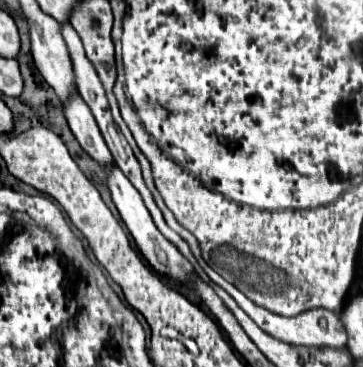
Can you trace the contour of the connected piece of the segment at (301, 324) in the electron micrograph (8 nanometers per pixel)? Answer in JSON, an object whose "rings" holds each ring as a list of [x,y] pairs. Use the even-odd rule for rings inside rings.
{"rings":[[[170,211],[166,213],[166,223],[190,245],[190,251],[194,253],[194,257],[198,259],[198,263],[200,263],[200,267],[206,271],[206,275],[208,275],[216,285],[220,285],[224,291],[228,291],[228,293],[234,297],[234,301],[248,313],[248,317],[250,317],[260,329],[264,329],[268,335],[272,335],[272,337],[276,337],[276,339],[280,339],[280,341],[286,341],[286,343],[290,343],[290,345],[306,345],[306,347],[346,347],[346,331],[344,331],[344,327],[342,327],[342,323],[340,323],[340,319],[338,319],[336,313],[332,313],[332,311],[328,311],[328,309],[308,309],[308,313],[300,313],[300,315],[296,315],[296,317],[280,317],[280,315],[276,315],[276,313],[272,313],[272,311],[268,311],[268,309],[264,309],[264,307],[254,305],[254,301],[250,301],[240,289],[236,289],[232,283],[228,283],[224,277],[220,277],[212,267],[206,265],[206,261],[200,257],[200,247],[196,247],[196,237],[190,235],[182,225],[176,223],[176,219],[174,219],[174,215],[172,215]]]}

